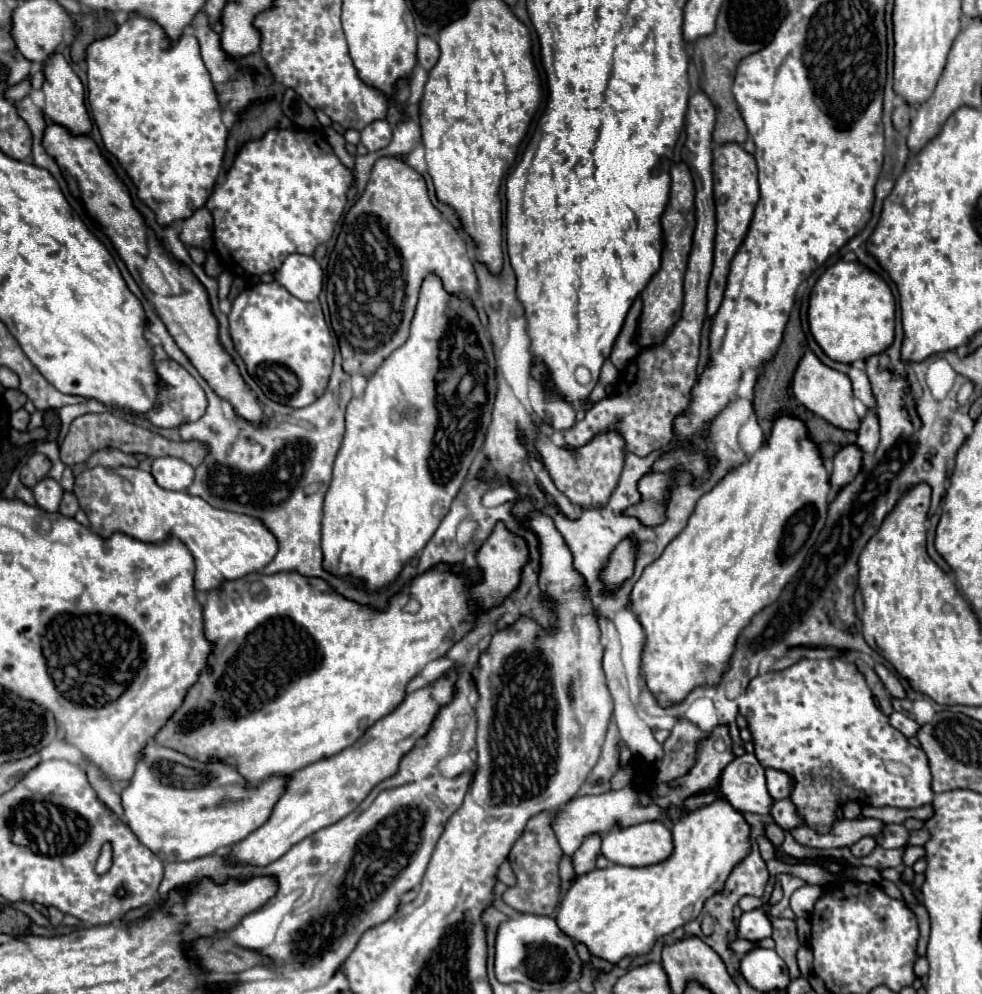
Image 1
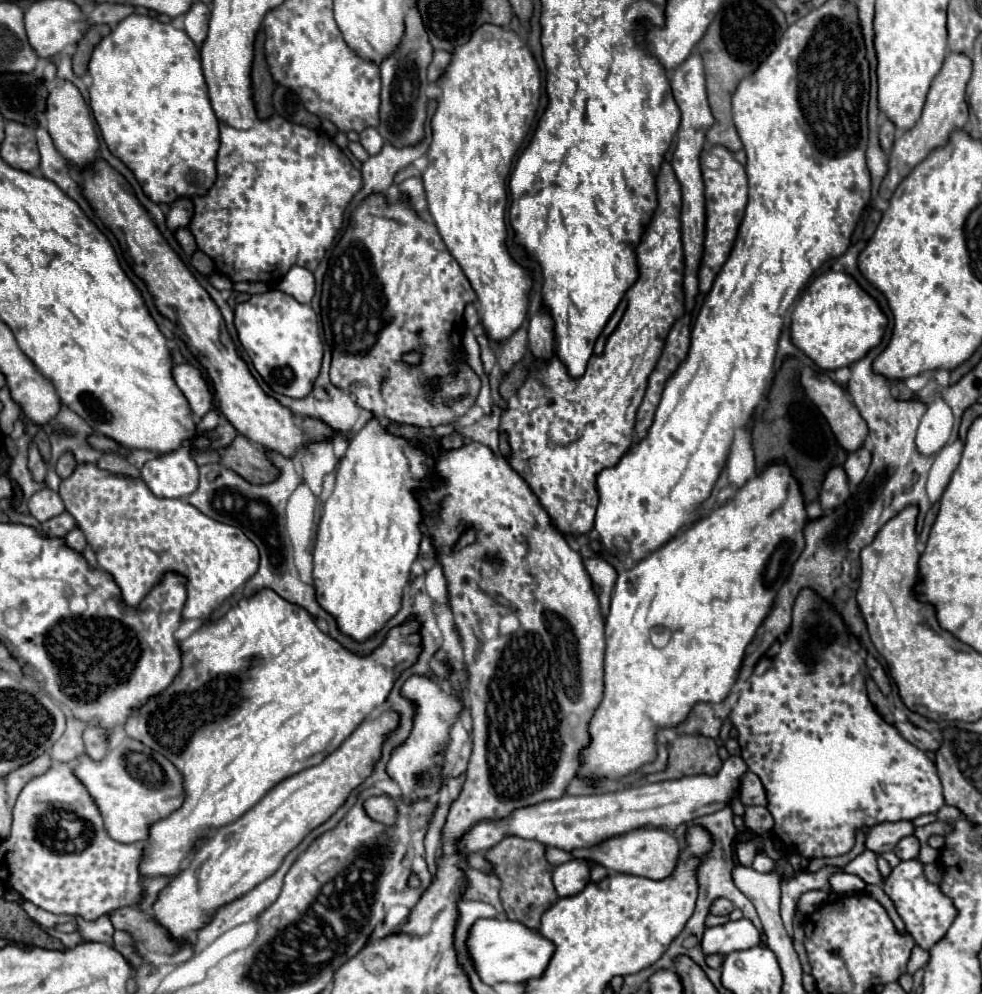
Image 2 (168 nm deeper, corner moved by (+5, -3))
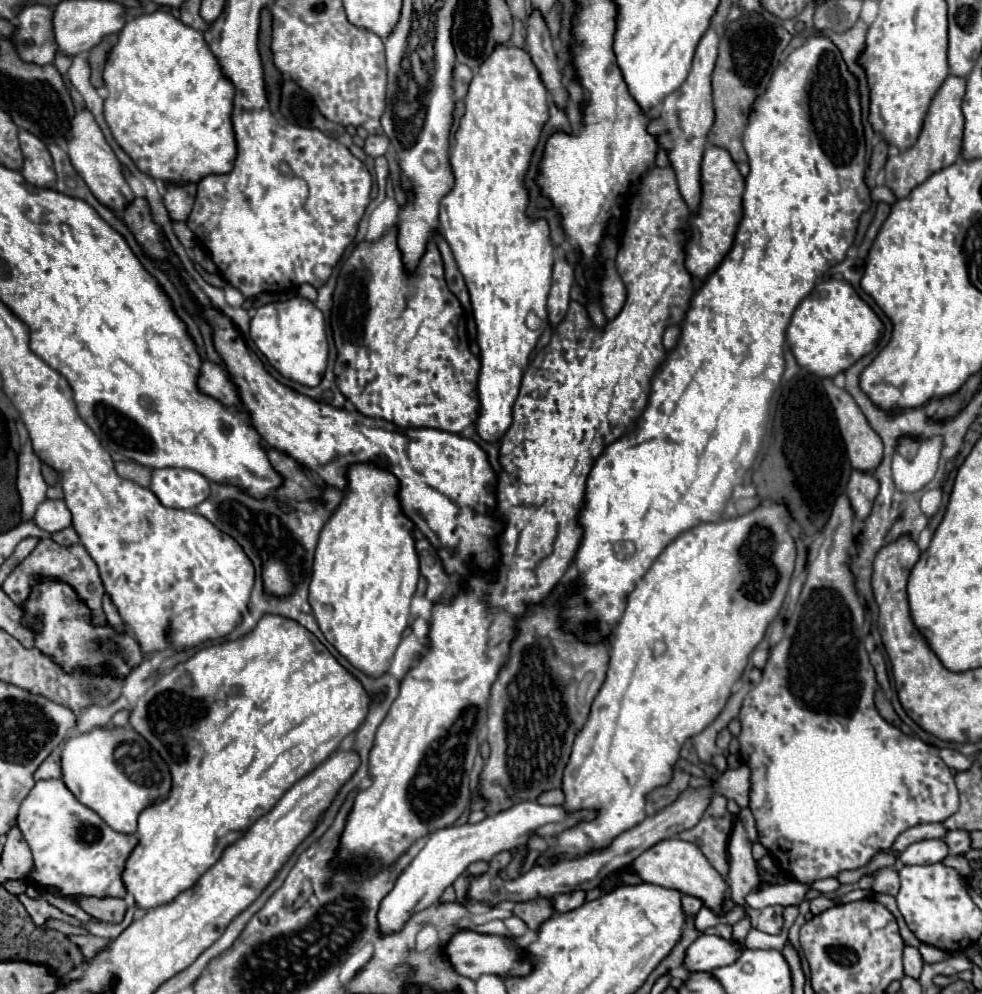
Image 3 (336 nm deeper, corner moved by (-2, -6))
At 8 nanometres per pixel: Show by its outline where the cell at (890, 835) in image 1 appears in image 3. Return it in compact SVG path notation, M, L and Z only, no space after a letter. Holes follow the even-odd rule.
M922 840L908 846L900 854L900 860L904 864L934 864L934 862L942 862L948 854L950 850L944 840Z

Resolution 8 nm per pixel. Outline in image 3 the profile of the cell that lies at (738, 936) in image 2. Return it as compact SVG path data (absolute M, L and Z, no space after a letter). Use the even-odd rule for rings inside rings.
M700 934L686 950L684 968L688 972L712 972L714 968L732 964L740 952L742 948L730 940Z

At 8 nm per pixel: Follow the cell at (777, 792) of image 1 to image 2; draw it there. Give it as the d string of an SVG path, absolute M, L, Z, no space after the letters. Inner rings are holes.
M747 771L741 777L741 789L739 789L739 801L743 805L767 805L767 791L761 783L761 779Z

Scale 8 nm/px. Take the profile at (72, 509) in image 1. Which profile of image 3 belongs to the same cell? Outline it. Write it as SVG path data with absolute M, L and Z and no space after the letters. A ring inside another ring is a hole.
M64 528L56 534L52 534L52 540L62 546L74 546L74 544L78 544L78 534L74 532L74 528Z

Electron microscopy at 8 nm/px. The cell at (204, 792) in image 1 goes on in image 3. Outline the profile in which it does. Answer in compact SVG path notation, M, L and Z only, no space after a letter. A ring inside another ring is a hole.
M106 726L106 728L94 728L86 734L76 734L72 736L64 748L62 748L62 782L66 788L90 810L94 810L104 822L124 834L136 832L136 820L138 814L148 808L154 802L160 802L168 796L172 778L166 762L158 756L154 748L148 746L148 742L138 736L132 728L116 728L116 726Z

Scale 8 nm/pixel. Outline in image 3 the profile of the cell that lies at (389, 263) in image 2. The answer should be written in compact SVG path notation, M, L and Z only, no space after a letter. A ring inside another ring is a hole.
M392 228L386 236L382 236L378 242L360 242L354 252L350 254L350 258L344 260L340 276L338 276L338 284L334 290L334 308L332 308L332 334L334 334L334 344L338 348L338 358L336 358L336 366L334 366L334 374L336 374L336 384L340 388L340 392L354 404L354 408L358 412L362 412L364 416L372 416L372 418L384 418L392 424L396 424L398 428L436 428L436 430L444 430L444 432L454 432L460 434L466 426L474 424L478 418L478 372L480 372L480 360L478 356L474 356L468 350L468 338L466 338L466 324L464 324L464 312L462 306L458 302L458 298L448 290L446 280L444 280L444 266L442 266L442 258L440 252L436 248L436 244L430 244L424 258L420 260L420 266L414 274L408 274L402 266L402 254L396 246L396 228Z

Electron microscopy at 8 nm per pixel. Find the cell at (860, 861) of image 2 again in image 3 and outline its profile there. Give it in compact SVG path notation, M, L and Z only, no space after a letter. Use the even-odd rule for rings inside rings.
M884 868L884 870L878 870L872 876L874 876L874 886L872 886L874 892L882 892L882 894L890 894L890 896L898 894L900 880L898 880L898 872L896 870Z

